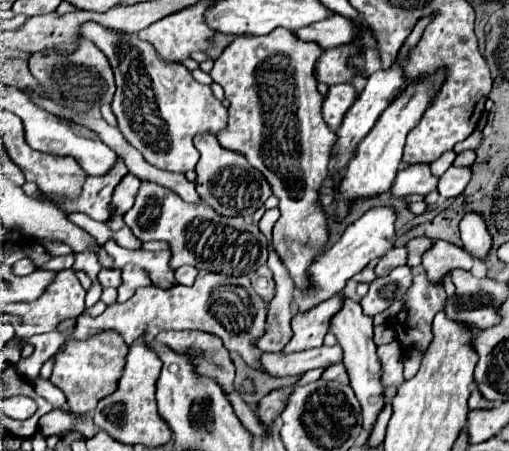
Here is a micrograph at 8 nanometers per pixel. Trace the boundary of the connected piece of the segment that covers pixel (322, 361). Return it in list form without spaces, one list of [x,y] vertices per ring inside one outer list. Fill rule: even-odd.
[[[320,346],[304,352],[292,352],[292,354],[262,354],[260,364],[262,370],[268,376],[292,376],[292,374],[304,374],[312,368],[320,366],[332,366],[336,362],[342,362],[342,348],[336,346]]]

